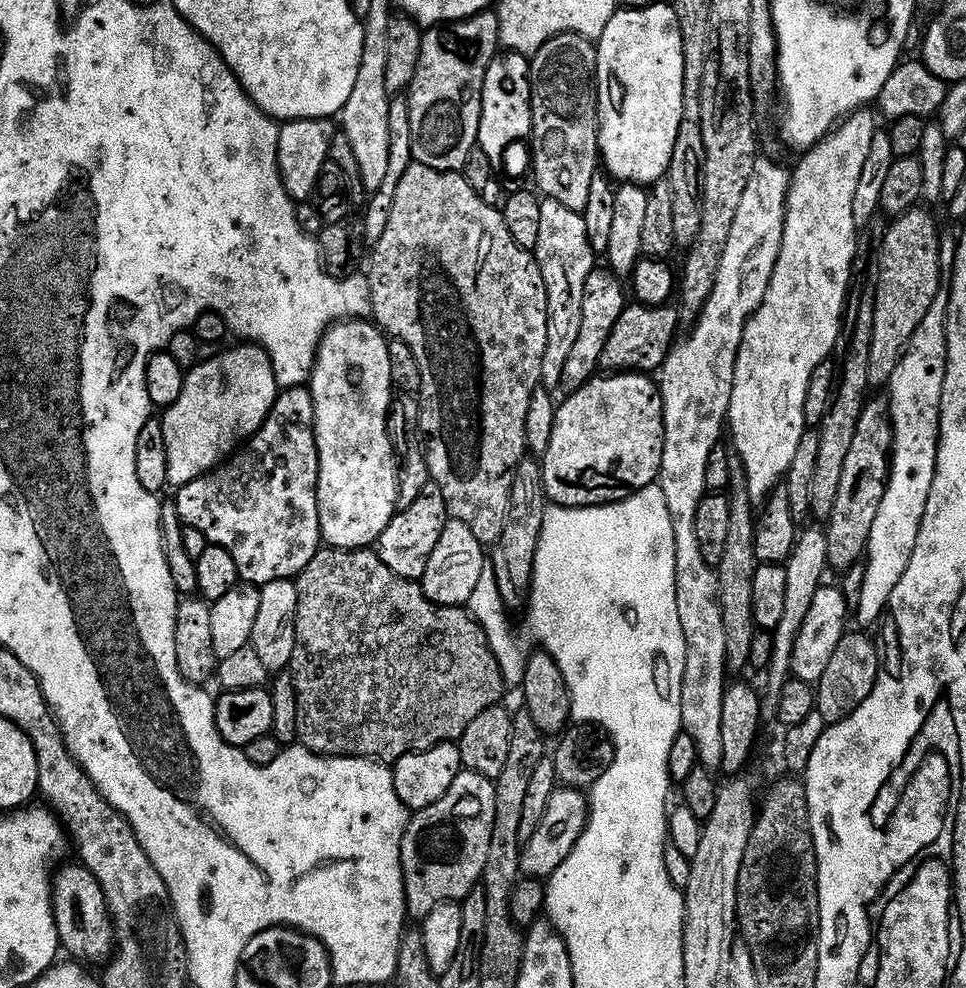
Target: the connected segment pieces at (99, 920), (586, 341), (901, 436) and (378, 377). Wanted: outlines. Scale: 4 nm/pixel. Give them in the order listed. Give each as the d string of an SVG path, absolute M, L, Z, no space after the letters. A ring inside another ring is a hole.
M64 866L55 873L52 890L52 912L56 916L60 947L65 953L68 951L72 955L69 957L73 961L83 962L85 965L100 963L103 965L113 955L112 917L108 915L108 907L104 901L102 888L88 873L87 868L78 866L72 872L68 866Z
M593 270L590 278L586 278L586 290L582 302L582 330L578 330L578 342L574 342L574 350L570 350L570 358L566 358L566 366L562 370L559 391L565 397L574 395L582 386L597 375L600 368L602 350L618 322L618 318L624 312L624 288L619 279L611 271Z
M942 286L934 298L934 306L930 306L926 318L922 318L922 326L914 330L914 338L910 338L910 346L892 375L892 454L888 486L884 490L882 506L878 506L878 518L874 518L874 530L870 530L860 597L856 604L854 600L854 620L864 630L888 612L894 586L898 586L900 576L906 574L906 566L910 566L918 542L918 530L926 514L930 486L934 486L936 455L940 449L940 403L948 365L947 321L948 288ZM879 540L884 541L879 544Z
M341 322L325 333L313 364L308 388L315 406L314 430L316 449L319 450L316 497L320 535L329 548L364 550L375 545L398 513L396 499L401 499L402 484L398 479L398 457L390 435L394 366L387 343L389 341L382 335L381 329L371 323Z

